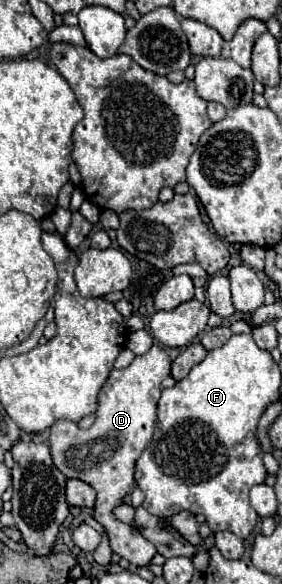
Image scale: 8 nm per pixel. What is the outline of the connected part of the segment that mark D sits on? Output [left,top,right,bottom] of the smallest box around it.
[49,345,169,567]

